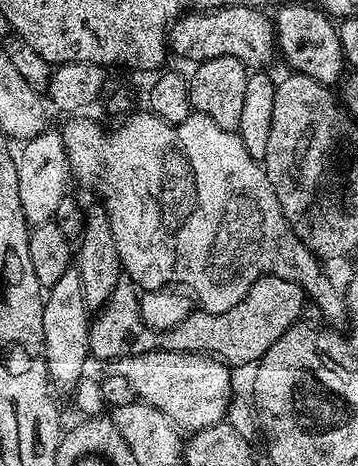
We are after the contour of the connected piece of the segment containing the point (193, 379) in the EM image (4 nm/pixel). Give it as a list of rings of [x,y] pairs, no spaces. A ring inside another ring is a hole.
[[[151,350],[145,354],[119,359],[114,370],[115,373],[126,376],[126,380],[130,380],[137,399],[158,408],[158,412],[167,416],[173,426],[184,432],[205,430],[225,421],[234,399],[233,371],[227,362],[211,354]]]

